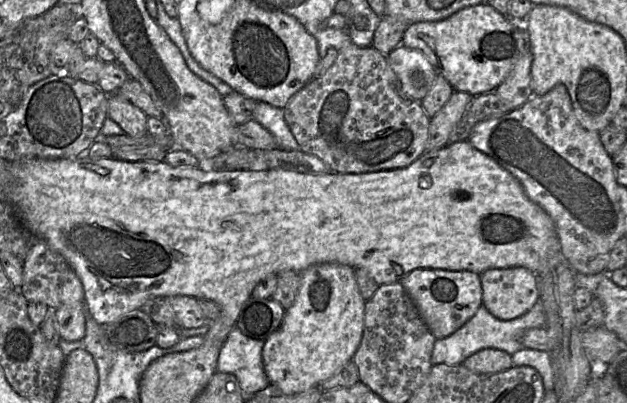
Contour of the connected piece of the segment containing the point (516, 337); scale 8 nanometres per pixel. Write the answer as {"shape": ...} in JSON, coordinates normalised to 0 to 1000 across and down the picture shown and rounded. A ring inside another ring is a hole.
{"shape":[[[861,742],[841,777],[817,794],[796,794],[774,759],[767,757],[758,782],[735,814],[710,839],[694,844],[687,901],[689,906],[737,903],[748,883],[775,864],[802,868],[817,883],[826,868],[837,864],[833,854],[833,839],[839,821],[848,814],[868,814],[869,801],[869,772]]]}

